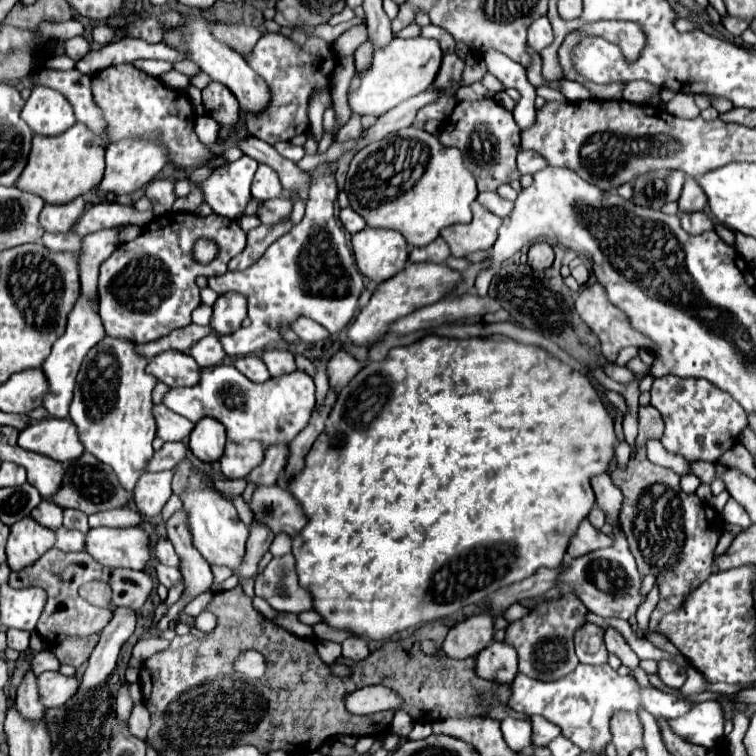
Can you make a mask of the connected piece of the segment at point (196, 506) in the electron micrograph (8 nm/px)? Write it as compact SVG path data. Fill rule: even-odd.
M198 469L198 473L190 477L188 491L182 495L184 509L188 511L188 521L192 529L192 541L210 565L228 567L236 573L246 555L248 527L240 521L234 505L226 497L216 493L210 483L212 479L204 471Z

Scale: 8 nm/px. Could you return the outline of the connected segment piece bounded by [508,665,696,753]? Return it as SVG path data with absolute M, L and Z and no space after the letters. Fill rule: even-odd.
M582 665L576 667L570 675L566 675L566 679L560 679L556 683L540 683L518 673L514 683L510 685L508 705L518 713L530 717L542 715L548 721L556 723L562 729L562 733L582 751L604 753L604 745L612 741L610 715L614 711L638 711L638 707L644 707L656 718L676 719L686 715L696 703L678 695L664 693L656 687L644 689L632 677L620 677L610 665Z

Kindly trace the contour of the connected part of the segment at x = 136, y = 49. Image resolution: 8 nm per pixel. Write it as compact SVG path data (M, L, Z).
M118 39L96 51L90 51L82 59L78 59L76 69L86 75L94 75L110 65L134 63L138 59L164 59L164 61L176 63L176 61L186 59L186 55L182 51L176 51L168 43L150 45L142 39Z

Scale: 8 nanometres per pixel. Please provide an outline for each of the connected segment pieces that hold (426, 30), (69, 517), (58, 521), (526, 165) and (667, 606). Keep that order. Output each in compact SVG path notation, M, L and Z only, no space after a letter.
M428 25L428 27L422 27L422 35L436 39L436 41L440 43L440 47L442 47L444 53L452 53L452 51L454 51L456 41L454 41L454 37L452 37L446 29L436 27L436 25Z
M64 509L64 527L78 529L80 533L88 533L90 531L88 517L78 509Z
M42 501L38 507L34 507L34 511L30 513L30 517L34 521L38 521L40 525L56 531L62 527L62 507L50 503L50 501Z
M522 149L518 153L518 169L520 169L522 175L524 173L536 173L536 171L540 171L544 167L546 167L546 159L542 155L538 155L538 153L530 151L530 149Z
M648 405L638 409L638 437L636 447L638 455L628 463L624 471L614 469L610 473L614 485L624 493L622 505L622 531L628 539L630 551L638 563L642 575L656 575L660 585L660 601L652 615L652 625L648 625L650 633L656 633L660 619L666 613L678 611L686 597L702 585L710 573L714 571L714 549L720 537L720 515L714 507L700 501L696 493L686 495L678 481L680 475L672 469L654 465L646 457L646 441L660 439L664 431L664 423L660 413Z

